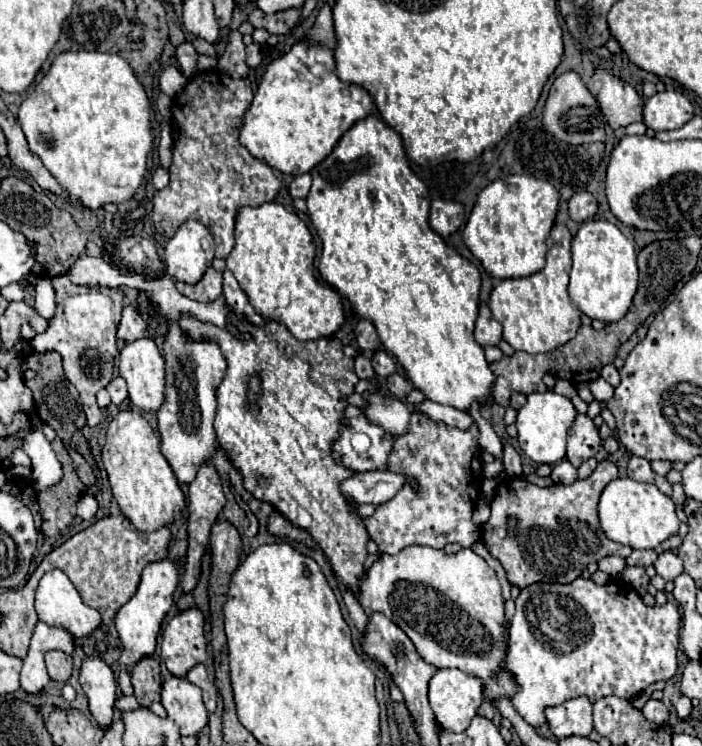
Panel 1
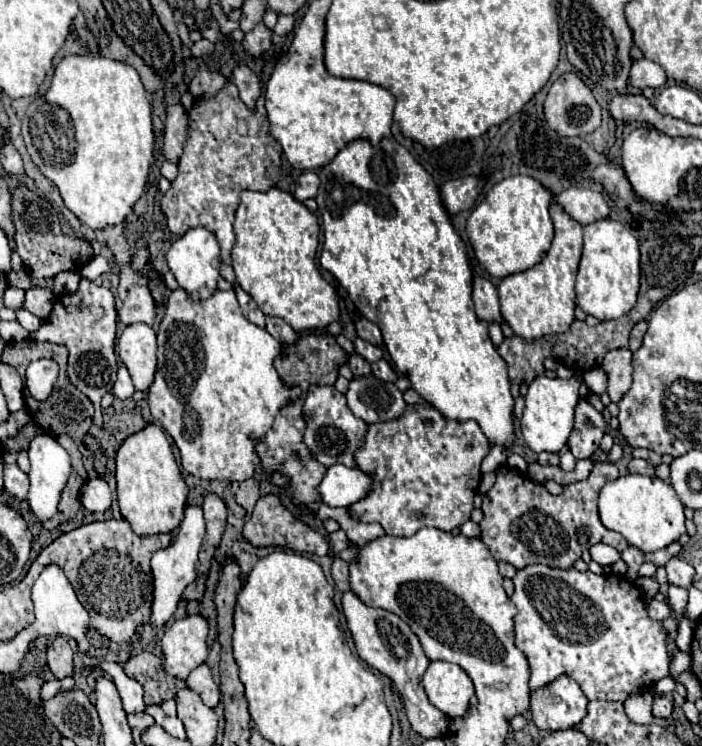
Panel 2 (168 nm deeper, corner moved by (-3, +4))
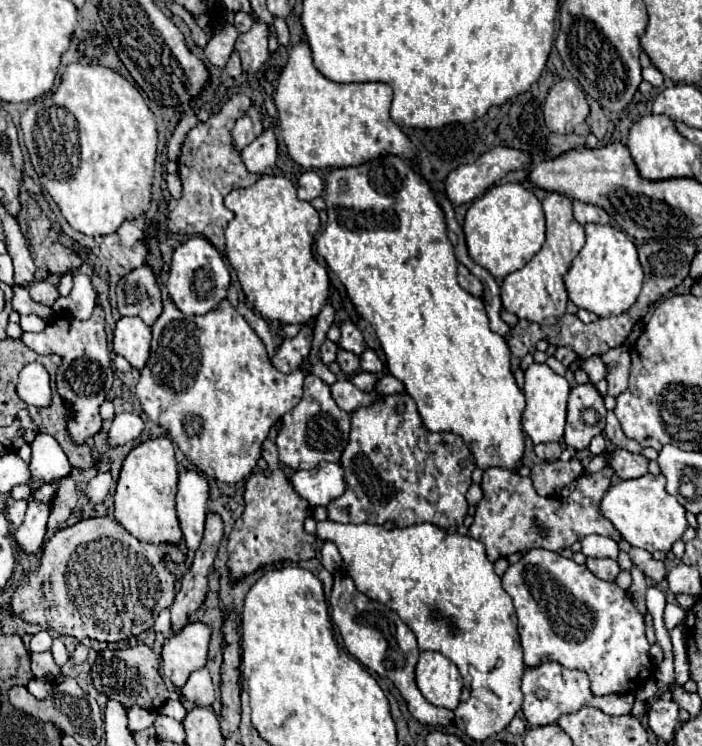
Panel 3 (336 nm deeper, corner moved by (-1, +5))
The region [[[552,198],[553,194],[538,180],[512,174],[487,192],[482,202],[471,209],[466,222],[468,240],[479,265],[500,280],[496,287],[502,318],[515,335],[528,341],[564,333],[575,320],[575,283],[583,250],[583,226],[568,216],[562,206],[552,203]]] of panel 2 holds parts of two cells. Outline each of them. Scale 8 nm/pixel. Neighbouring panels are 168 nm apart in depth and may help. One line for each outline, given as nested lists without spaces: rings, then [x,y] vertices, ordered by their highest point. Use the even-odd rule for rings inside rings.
[[[512,174],[494,185],[482,202],[471,209],[466,222],[468,240],[479,265],[489,275],[503,279],[536,266],[553,240],[554,229],[549,214],[553,194],[538,180]]]
[[[551,203],[549,214],[554,236],[548,253],[536,266],[510,274],[496,286],[502,318],[515,335],[528,341],[564,333],[575,320],[575,283],[583,250],[583,226],[568,216],[562,206],[556,203]]]

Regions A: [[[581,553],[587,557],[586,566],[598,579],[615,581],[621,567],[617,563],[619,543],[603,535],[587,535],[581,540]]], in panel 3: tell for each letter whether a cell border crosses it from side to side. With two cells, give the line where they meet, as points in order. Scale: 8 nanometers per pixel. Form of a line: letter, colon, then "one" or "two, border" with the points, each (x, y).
A: two, border (587, 558), (590, 556), (597, 558), (606, 557), (616, 560)

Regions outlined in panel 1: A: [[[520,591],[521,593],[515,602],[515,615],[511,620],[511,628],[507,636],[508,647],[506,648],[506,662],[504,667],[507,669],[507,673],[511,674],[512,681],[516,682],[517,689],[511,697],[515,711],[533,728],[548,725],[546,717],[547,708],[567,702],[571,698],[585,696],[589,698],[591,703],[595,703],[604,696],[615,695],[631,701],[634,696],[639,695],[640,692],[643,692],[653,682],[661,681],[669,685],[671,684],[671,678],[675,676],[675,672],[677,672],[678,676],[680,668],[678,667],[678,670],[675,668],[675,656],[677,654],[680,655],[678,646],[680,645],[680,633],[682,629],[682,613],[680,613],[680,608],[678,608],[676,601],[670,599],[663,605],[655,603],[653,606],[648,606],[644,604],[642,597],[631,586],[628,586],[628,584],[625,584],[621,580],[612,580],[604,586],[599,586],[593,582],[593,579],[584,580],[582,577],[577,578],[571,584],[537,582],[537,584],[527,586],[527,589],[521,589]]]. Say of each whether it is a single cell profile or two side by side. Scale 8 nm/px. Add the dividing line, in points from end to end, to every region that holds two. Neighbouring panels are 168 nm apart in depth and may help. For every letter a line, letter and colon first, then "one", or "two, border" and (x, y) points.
A: one

